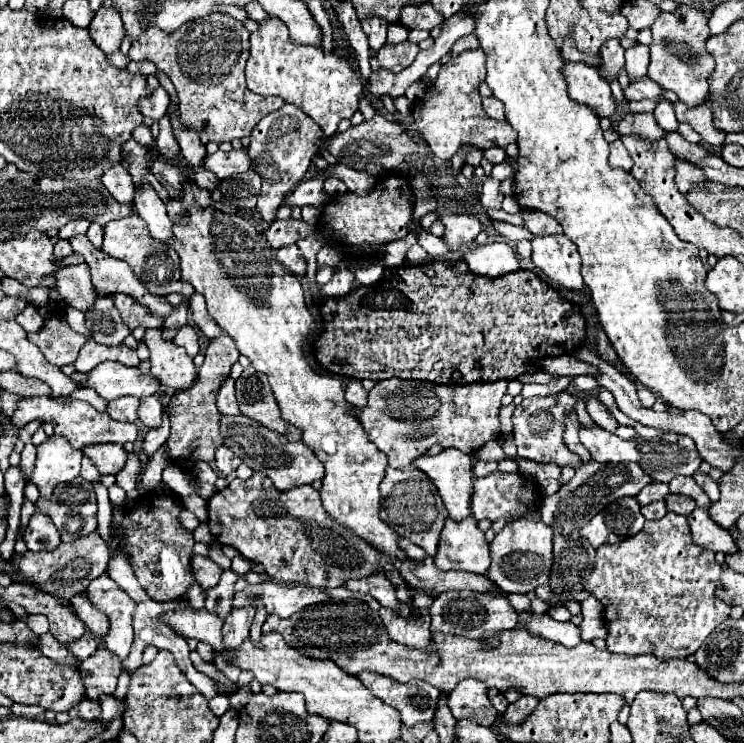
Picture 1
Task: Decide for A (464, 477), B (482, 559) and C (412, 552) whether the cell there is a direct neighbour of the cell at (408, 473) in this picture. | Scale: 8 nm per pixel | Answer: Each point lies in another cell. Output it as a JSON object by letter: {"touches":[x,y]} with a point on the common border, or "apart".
{"A":{"touches":[434,486]},"B":{"touches":[439,537]},"C":{"touches":[414,544]}}

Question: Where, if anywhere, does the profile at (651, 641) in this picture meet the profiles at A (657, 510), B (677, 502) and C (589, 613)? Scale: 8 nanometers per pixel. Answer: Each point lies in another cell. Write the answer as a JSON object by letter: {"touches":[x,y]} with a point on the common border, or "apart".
{"A":{"touches":[657,518]},"B":{"touches":[677,513]},"C":{"touches":[603,613]}}

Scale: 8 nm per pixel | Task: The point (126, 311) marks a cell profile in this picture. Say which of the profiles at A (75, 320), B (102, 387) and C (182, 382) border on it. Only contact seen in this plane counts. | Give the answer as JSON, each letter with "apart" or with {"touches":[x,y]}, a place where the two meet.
{"A":"apart","B":"apart","C":{"touches":[154,328]}}

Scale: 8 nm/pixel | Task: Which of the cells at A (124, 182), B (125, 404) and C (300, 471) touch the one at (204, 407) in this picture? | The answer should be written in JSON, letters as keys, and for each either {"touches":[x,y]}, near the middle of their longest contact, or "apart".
{"A":"apart","B":"apart","C":{"touches":[220,431]}}

